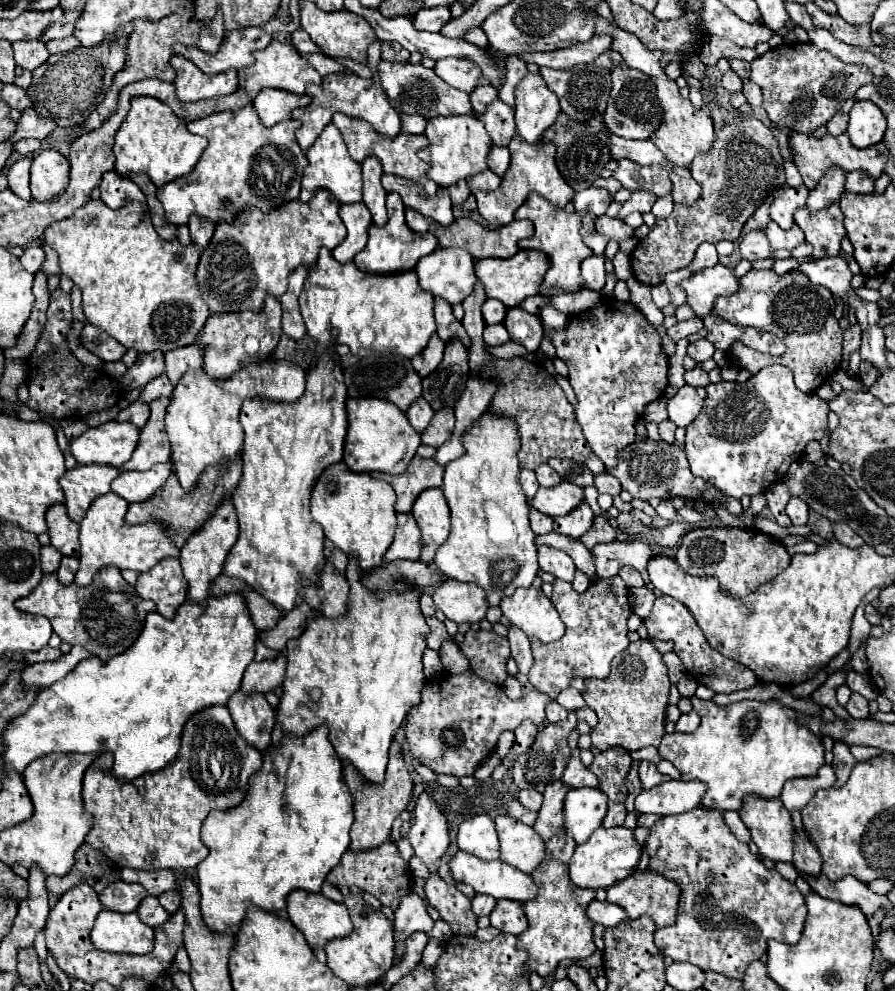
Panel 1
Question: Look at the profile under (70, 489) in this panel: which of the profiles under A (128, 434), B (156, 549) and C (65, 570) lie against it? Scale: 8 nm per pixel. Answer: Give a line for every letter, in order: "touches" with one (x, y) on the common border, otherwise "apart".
A: touches (99, 463)
B: touches (91, 503)
C: apart

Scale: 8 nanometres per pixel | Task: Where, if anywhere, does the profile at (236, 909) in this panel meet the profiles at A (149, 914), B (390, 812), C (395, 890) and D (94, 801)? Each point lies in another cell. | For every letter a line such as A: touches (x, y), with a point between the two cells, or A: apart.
A: apart
B: touches (353, 802)
C: touches (336, 863)
D: touches (224, 809)

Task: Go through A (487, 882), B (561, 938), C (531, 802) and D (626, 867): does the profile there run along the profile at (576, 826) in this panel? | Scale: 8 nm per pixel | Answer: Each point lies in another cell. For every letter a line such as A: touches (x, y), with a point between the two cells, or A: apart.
A: apart
B: touches (564, 819)
C: apart
D: touches (589, 836)

